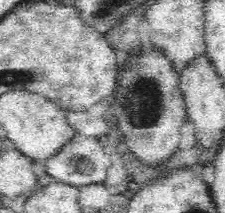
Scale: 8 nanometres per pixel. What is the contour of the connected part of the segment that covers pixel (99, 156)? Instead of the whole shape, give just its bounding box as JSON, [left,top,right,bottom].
[45,133,111,188]

